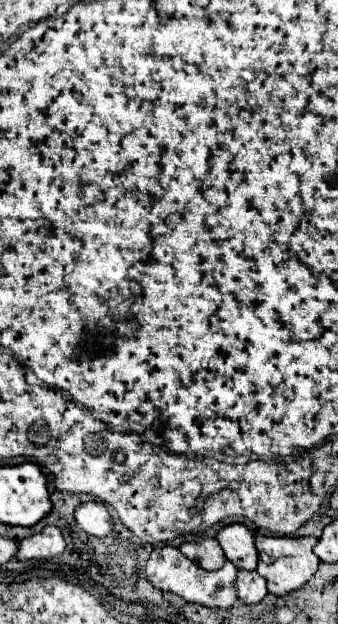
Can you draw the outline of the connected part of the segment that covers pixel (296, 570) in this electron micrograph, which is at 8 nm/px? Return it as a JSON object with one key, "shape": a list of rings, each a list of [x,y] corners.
{"shape":[[[257,535],[255,537],[255,547],[259,553],[267,553],[275,557],[275,563],[257,565],[257,573],[267,579],[267,589],[273,595],[285,595],[295,589],[301,589],[317,571],[319,559],[313,553],[317,539],[315,537],[271,537],[271,535]]]}

